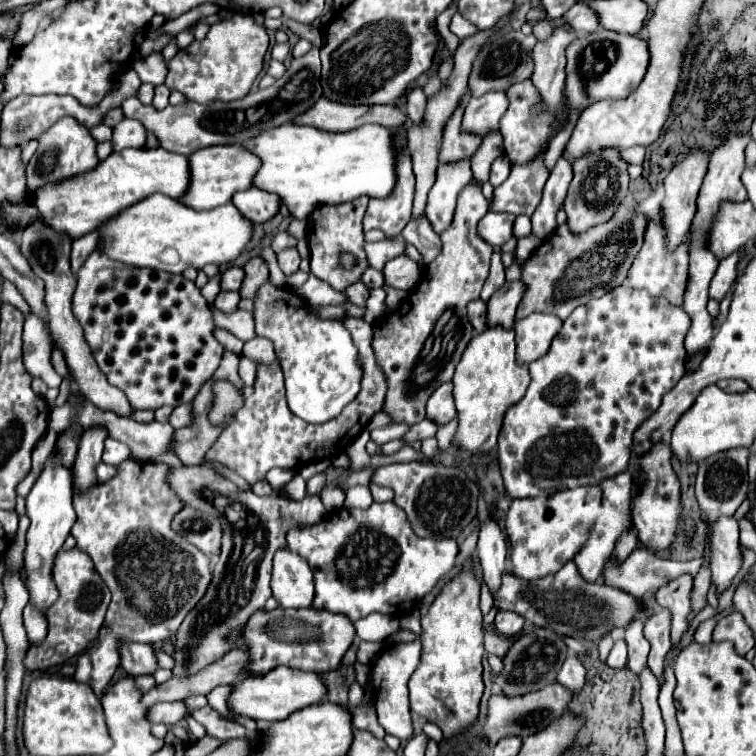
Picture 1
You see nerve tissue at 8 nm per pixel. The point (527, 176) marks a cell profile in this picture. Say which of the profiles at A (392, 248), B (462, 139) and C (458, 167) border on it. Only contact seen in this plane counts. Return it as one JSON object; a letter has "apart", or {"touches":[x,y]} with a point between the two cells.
{"A":"apart","B":"apart","C":"apart"}

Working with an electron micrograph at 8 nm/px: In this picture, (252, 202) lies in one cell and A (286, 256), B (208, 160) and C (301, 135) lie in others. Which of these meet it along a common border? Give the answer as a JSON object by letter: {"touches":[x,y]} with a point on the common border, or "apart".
{"A":"apart","B":{"touches":[239,191]},"C":{"touches":[268,191]}}

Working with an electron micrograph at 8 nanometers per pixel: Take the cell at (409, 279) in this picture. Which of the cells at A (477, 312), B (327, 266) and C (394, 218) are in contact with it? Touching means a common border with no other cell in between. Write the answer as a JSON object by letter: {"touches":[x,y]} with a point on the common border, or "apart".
{"A":"apart","B":"apart","C":"apart"}

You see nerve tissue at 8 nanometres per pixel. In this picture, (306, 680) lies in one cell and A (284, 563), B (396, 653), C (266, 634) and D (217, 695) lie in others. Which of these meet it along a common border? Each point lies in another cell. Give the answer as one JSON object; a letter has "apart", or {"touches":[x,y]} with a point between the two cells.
{"A":"apart","B":"apart","C":{"touches":[285,665]},"D":{"touches":[229,705]}}

